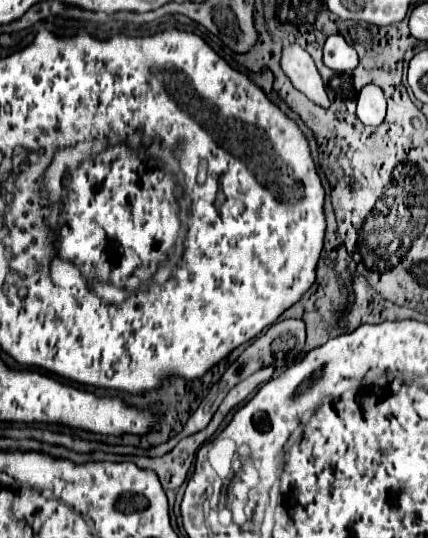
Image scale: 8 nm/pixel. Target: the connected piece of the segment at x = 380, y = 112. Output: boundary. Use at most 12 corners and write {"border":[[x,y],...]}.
{"border":[[375,85],[361,89],[357,117],[365,125],[385,119],[385,95]]}

